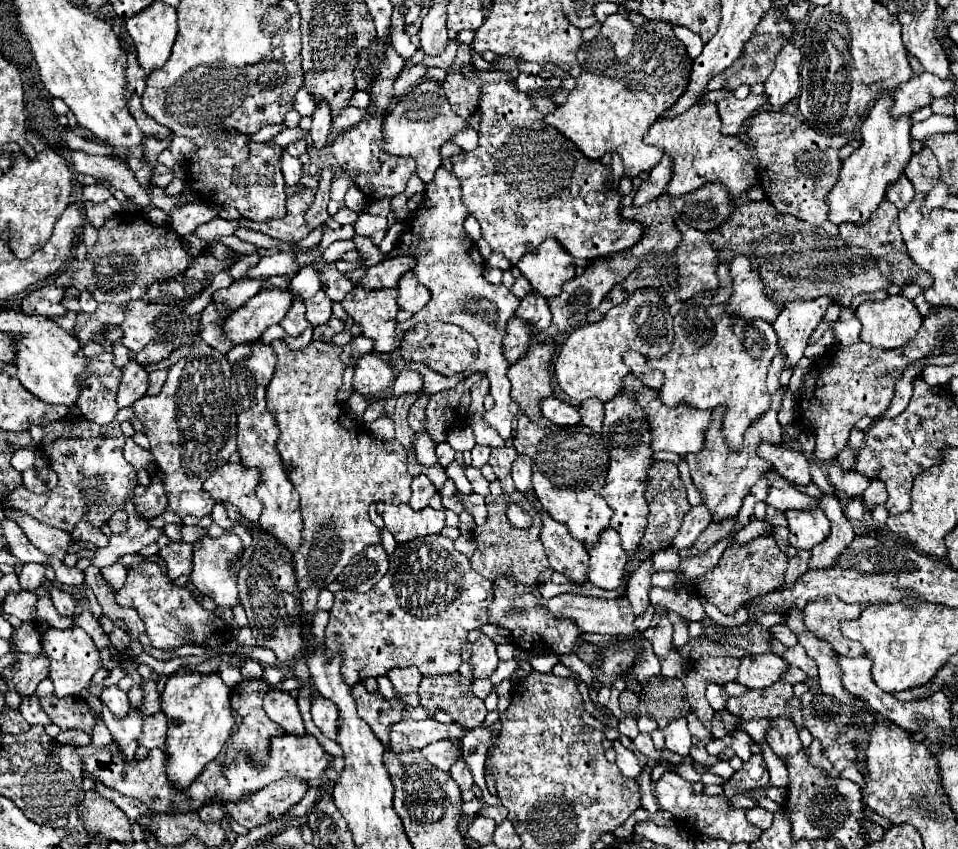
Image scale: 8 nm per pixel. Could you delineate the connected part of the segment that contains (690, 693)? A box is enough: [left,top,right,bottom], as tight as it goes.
[683,657,739,729]

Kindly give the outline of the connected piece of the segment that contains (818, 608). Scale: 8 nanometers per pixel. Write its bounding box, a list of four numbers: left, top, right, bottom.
[805,595,863,657]

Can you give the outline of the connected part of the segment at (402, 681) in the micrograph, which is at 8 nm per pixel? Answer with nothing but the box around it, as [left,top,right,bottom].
[387,667,421,695]

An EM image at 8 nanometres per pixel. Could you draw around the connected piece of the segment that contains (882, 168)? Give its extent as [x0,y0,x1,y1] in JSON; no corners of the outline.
[827,95,911,225]

